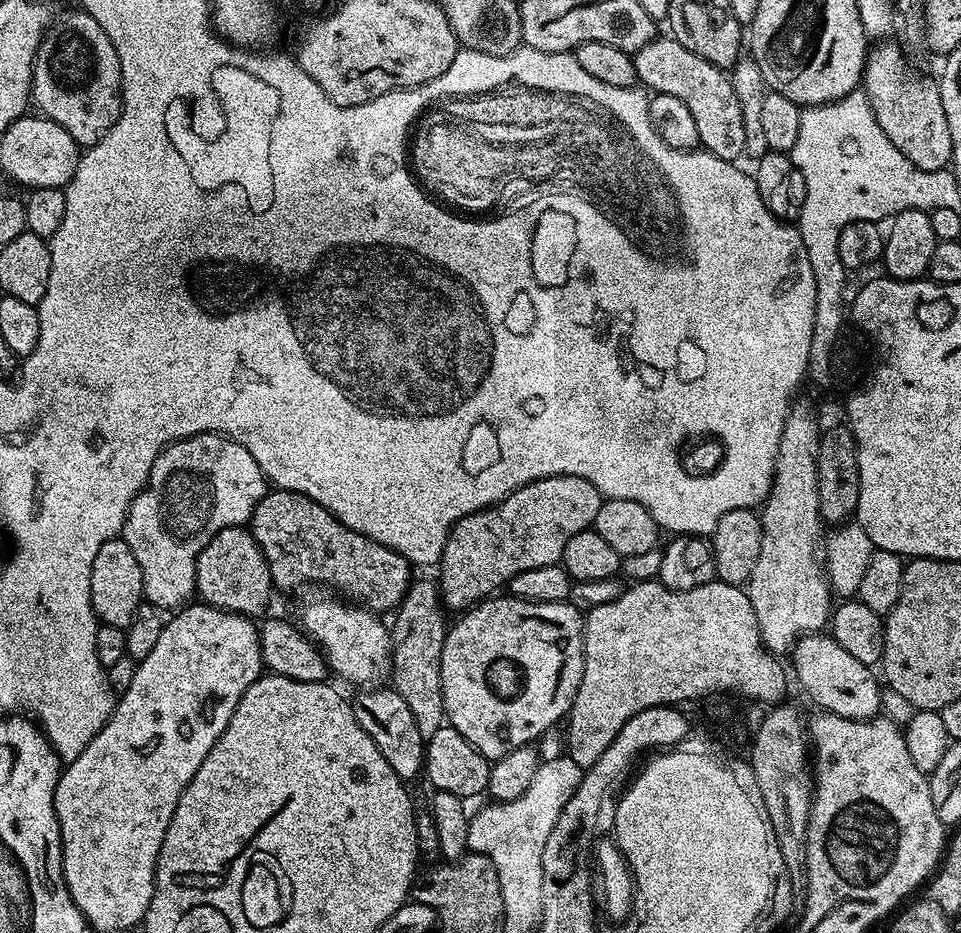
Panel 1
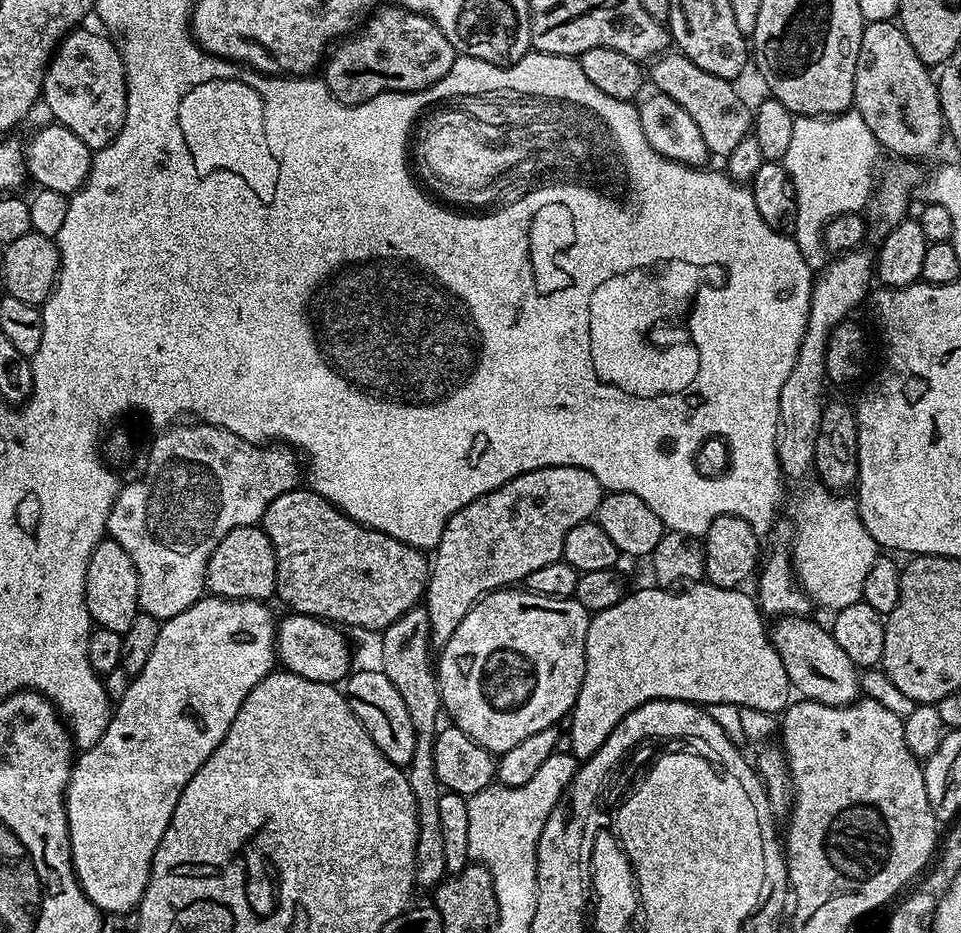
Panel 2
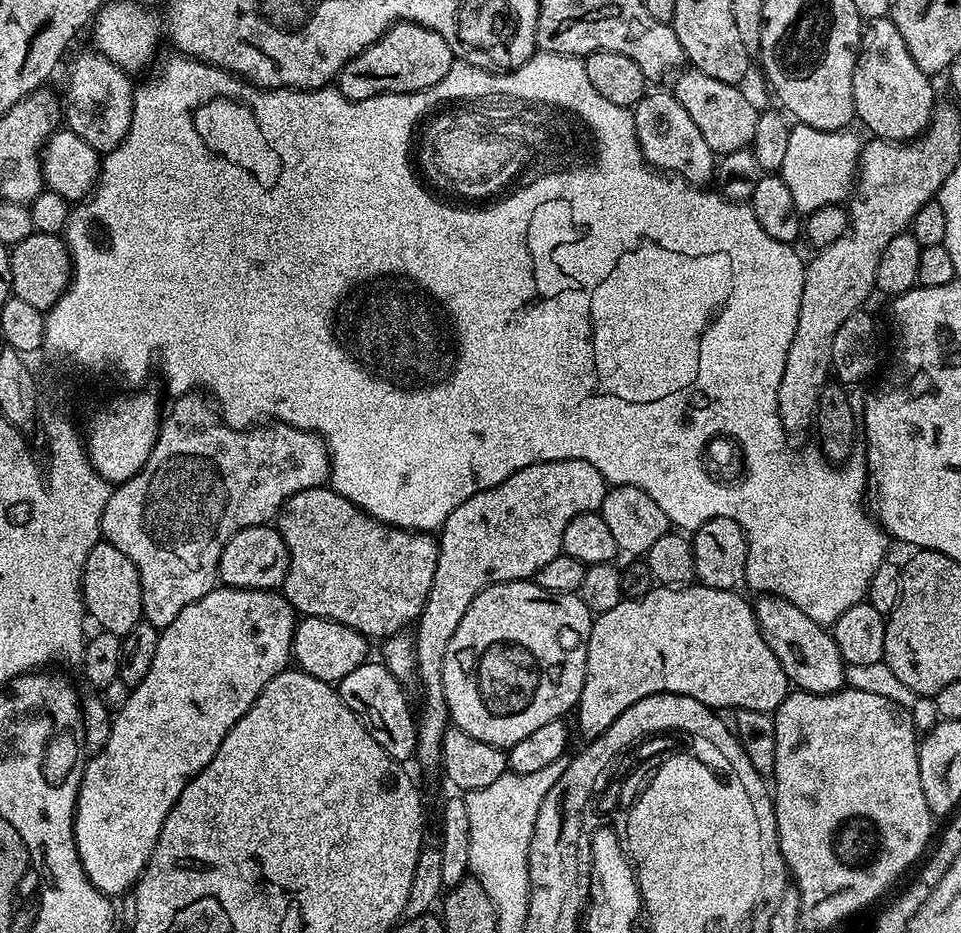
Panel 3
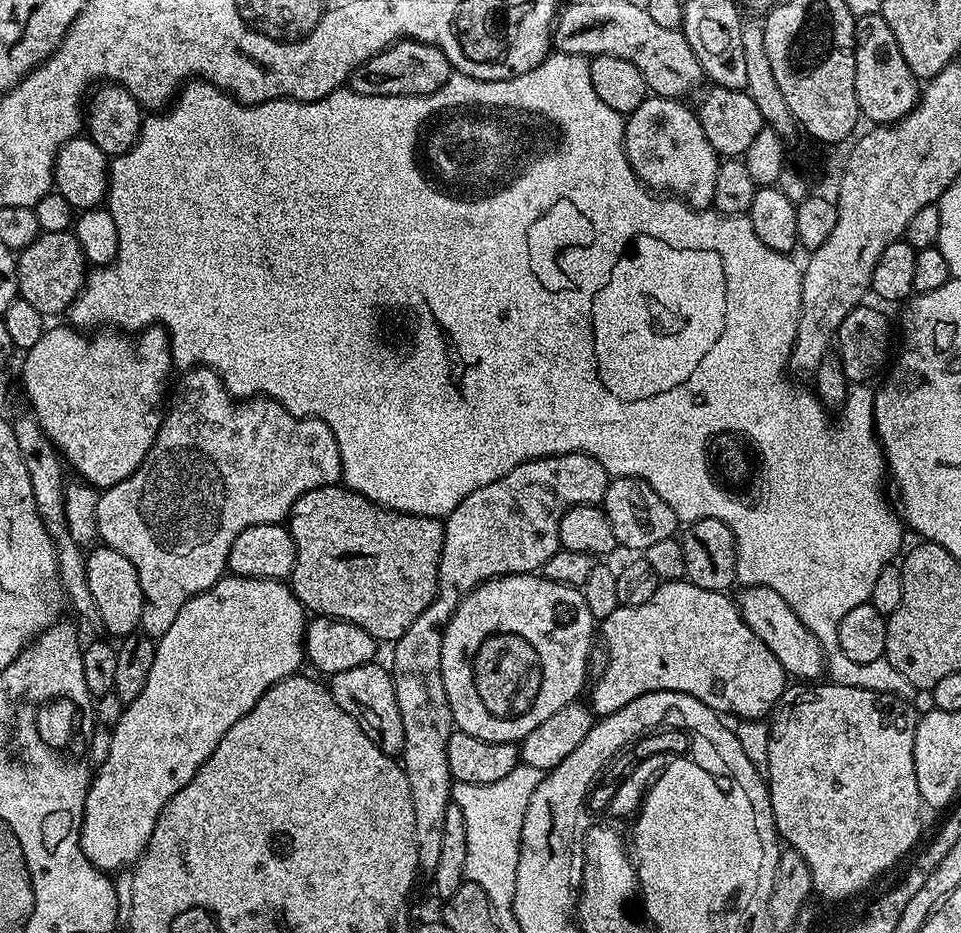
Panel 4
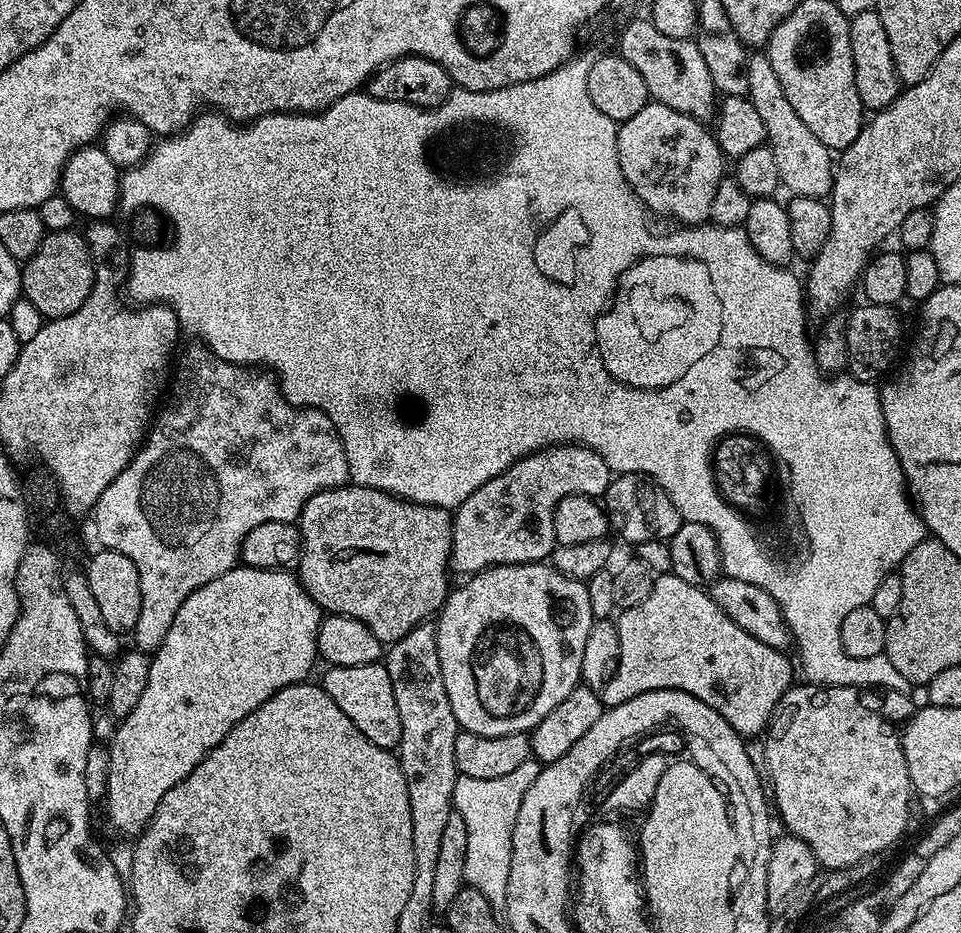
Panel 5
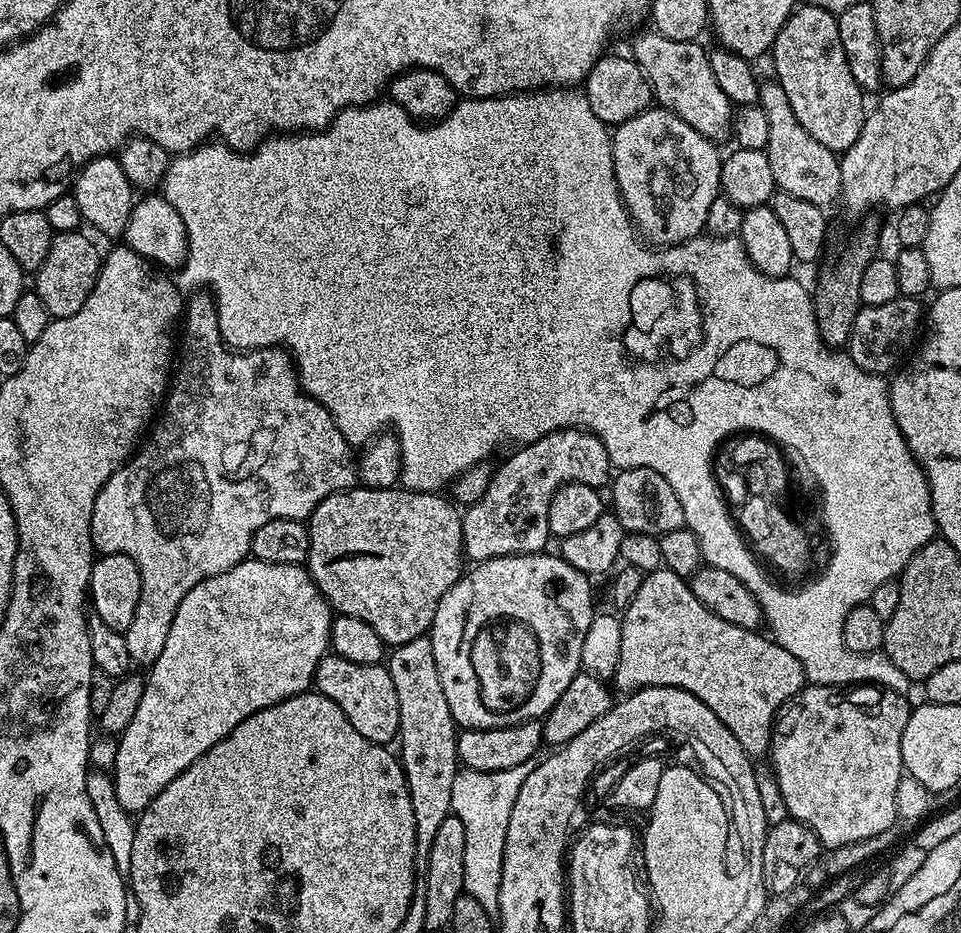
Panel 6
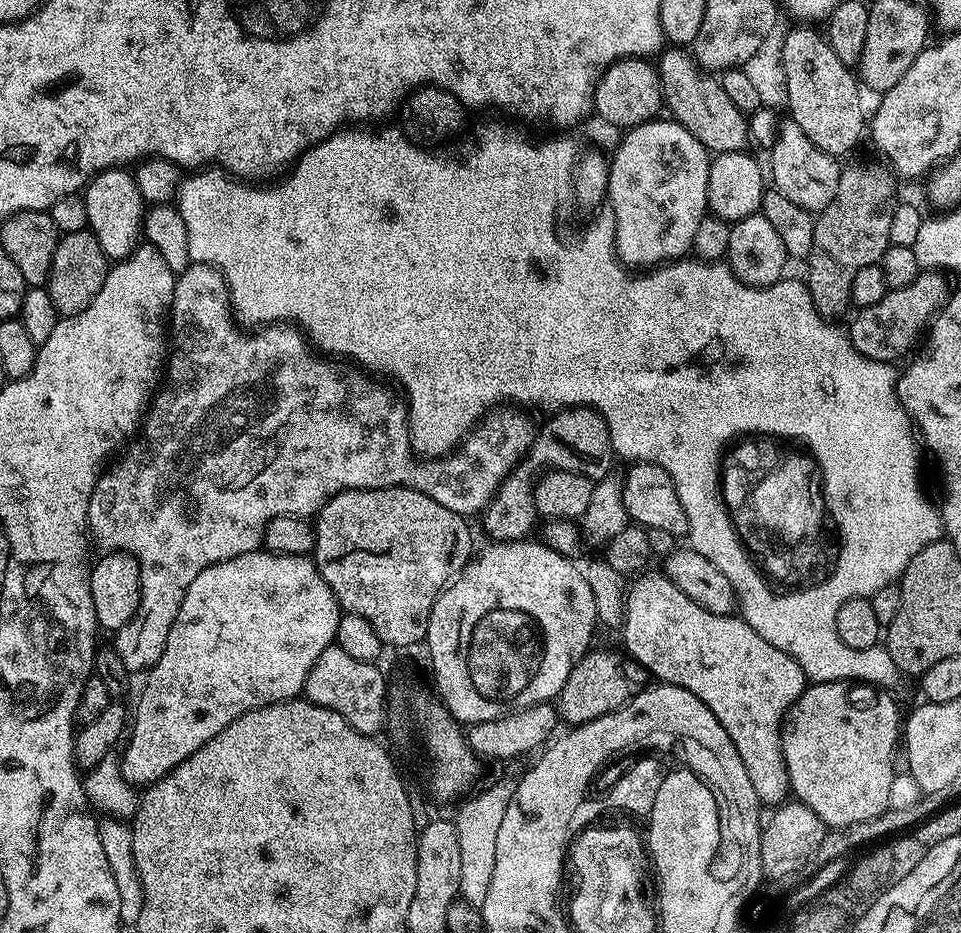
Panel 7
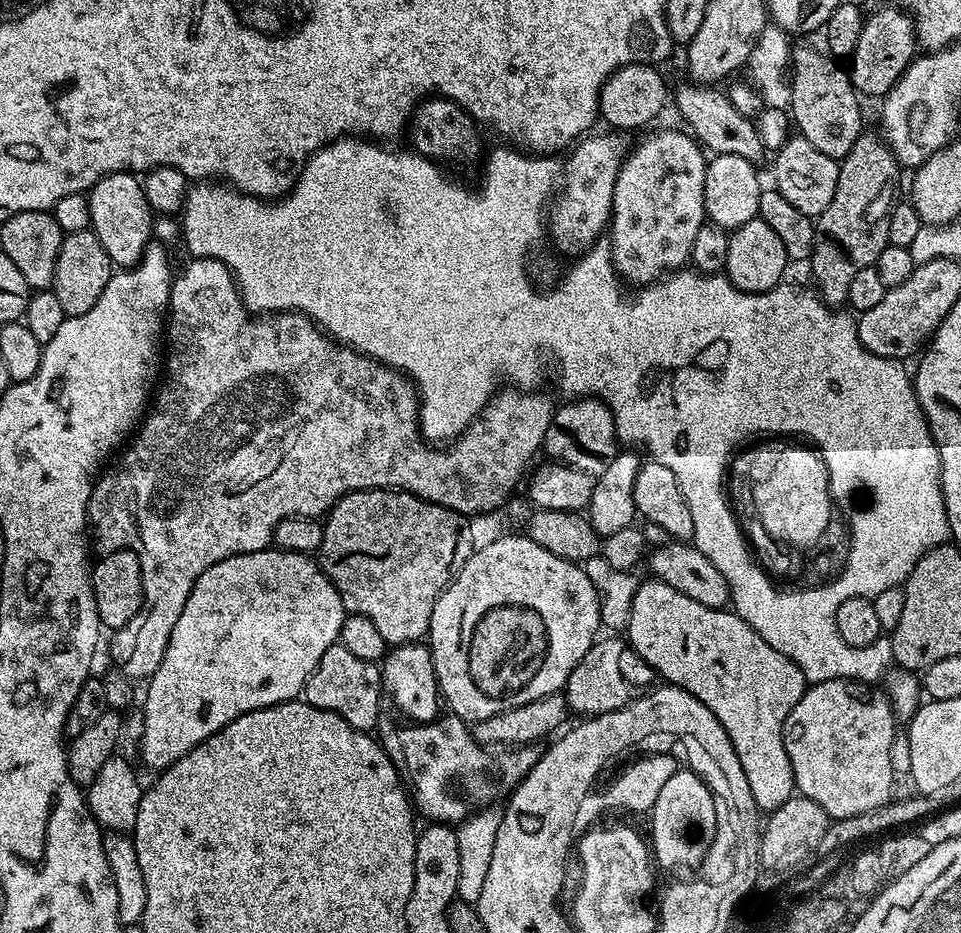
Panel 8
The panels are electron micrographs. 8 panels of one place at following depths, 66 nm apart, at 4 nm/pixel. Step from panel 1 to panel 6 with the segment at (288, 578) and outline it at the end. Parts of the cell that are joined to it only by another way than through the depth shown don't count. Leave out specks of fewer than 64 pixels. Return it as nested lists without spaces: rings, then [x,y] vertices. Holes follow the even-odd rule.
[[[353,486],[345,488],[343,492],[331,492],[313,510],[306,521],[308,537],[310,538],[310,550],[308,551],[306,567],[310,575],[312,575],[313,582],[318,586],[318,590],[328,599],[329,605],[339,615],[362,618],[366,622],[370,622],[370,626],[374,626],[378,638],[382,638],[382,642],[386,646],[414,642],[414,638],[428,636],[434,622],[434,614],[438,610],[438,602],[442,602],[442,594],[446,594],[446,590],[450,590],[450,586],[454,586],[454,582],[458,582],[461,578],[462,569],[466,564],[464,539],[462,538],[462,516],[459,511],[455,512],[457,509],[454,507],[453,501],[447,495],[445,496],[440,492],[412,492],[403,486],[390,488]]]

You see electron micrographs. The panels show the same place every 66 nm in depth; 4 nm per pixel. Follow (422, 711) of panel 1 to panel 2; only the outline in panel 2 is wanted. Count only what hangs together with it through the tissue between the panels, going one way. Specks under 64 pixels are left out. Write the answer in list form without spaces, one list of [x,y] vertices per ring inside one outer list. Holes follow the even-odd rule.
[[[417,606],[406,610],[389,628],[383,629],[380,640],[379,671],[394,682],[394,690],[402,694],[406,710],[410,713],[410,722],[416,731],[416,750],[421,757],[431,757],[432,741],[441,727],[442,705],[440,703],[440,682],[437,669],[434,667],[434,649],[432,647],[432,627],[428,609]]]

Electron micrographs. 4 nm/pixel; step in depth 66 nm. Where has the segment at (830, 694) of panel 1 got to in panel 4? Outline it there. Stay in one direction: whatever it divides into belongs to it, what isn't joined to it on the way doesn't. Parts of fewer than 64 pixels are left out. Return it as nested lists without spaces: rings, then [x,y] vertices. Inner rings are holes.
[[[749,584],[739,590],[738,607],[746,626],[750,626],[750,630],[754,630],[754,634],[758,634],[762,642],[766,642],[774,658],[778,658],[778,662],[784,667],[785,673],[804,682],[819,681],[826,672],[824,647],[818,642],[818,638],[814,638],[814,634],[810,634],[810,630],[806,630],[802,618],[798,618],[794,610],[790,610],[790,602],[786,602],[782,594],[770,590],[770,586]]]

